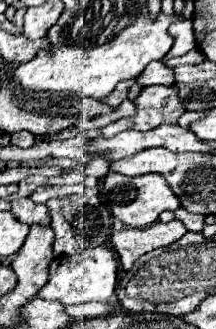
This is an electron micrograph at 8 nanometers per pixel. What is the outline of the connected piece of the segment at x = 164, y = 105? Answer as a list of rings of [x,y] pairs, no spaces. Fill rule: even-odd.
[[[145,86],[141,94],[135,98],[137,114],[131,118],[121,118],[101,130],[93,130],[95,136],[111,138],[123,130],[151,130],[159,124],[175,124],[179,116],[185,112],[179,96],[177,86]]]

